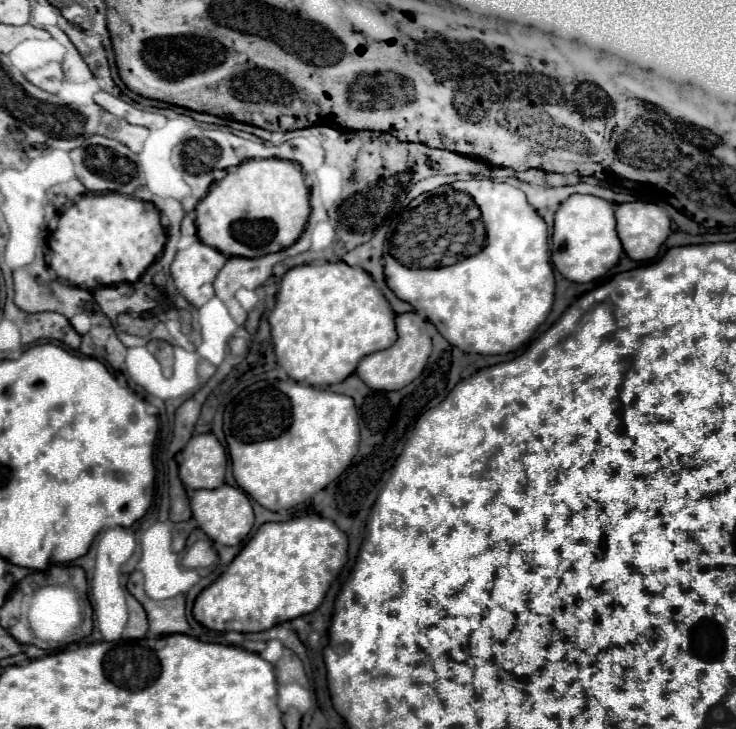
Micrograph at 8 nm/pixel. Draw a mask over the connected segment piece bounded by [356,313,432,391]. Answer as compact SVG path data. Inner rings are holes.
M402 313L396 317L396 331L398 331L398 339L392 347L366 355L358 363L356 373L370 389L398 391L398 389L406 387L408 383L412 383L424 371L424 367L428 363L428 357L432 353L432 339L426 331L426 321L418 313Z

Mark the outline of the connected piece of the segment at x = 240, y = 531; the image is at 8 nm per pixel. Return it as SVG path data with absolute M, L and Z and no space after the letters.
M222 485L212 491L204 491L204 489L194 491L194 495L190 499L190 507L192 507L192 517L198 521L198 527L216 543L240 545L252 531L252 525L254 525L252 503L246 497L246 493L240 491L238 487Z

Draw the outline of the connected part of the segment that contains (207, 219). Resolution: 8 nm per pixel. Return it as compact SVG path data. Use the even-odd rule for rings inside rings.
M250 159L230 171L196 207L196 227L202 243L226 257L264 257L298 241L310 217L310 189L294 161Z

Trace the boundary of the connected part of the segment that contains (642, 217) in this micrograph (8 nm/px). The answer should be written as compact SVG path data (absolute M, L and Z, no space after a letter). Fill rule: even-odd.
M620 203L616 221L624 251L634 261L652 261L670 235L670 217L656 203Z

